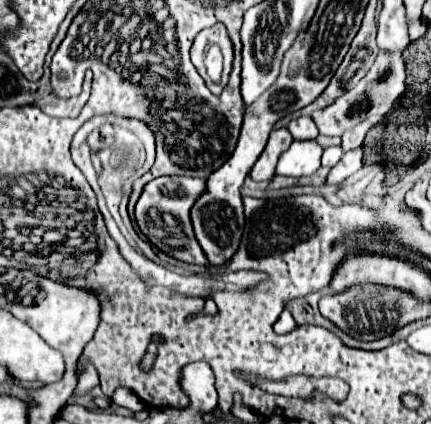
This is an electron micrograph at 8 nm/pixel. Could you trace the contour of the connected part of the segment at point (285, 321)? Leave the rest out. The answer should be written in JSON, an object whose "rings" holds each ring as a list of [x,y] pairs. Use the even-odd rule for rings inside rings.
{"rings":[[[283,310],[278,320],[273,326],[277,334],[285,334],[292,331],[297,326],[294,318],[288,310]]]}

